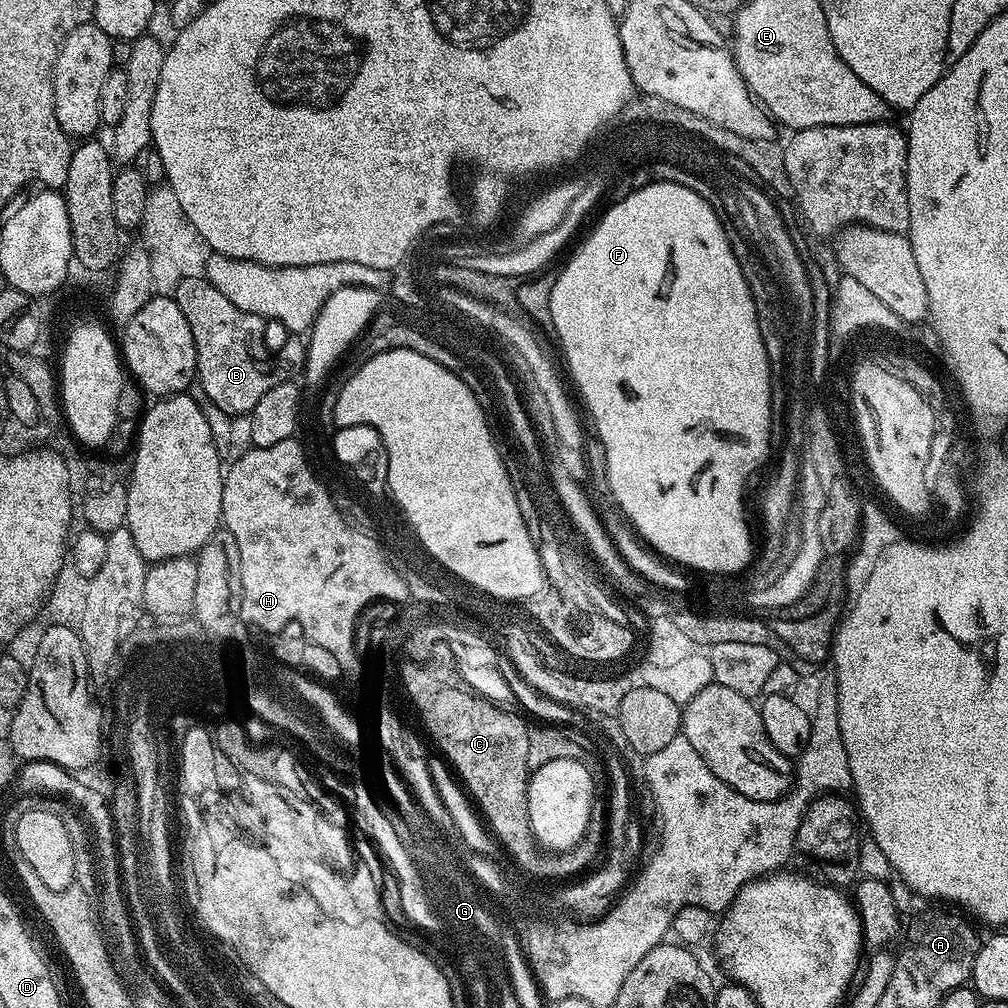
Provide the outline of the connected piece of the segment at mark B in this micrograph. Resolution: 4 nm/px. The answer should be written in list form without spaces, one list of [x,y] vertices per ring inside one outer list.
[[[204,276],[194,278],[184,278],[178,283],[174,293],[174,299],[178,302],[178,310],[182,310],[182,315],[186,318],[190,326],[190,334],[194,334],[194,350],[196,351],[196,380],[198,388],[204,391],[203,399],[207,403],[218,406],[218,410],[226,410],[226,414],[231,416],[243,416],[251,414],[254,406],[258,406],[262,394],[270,390],[275,384],[285,383],[289,379],[291,372],[301,371],[302,361],[306,356],[306,348],[303,343],[299,344],[299,339],[288,338],[280,344],[280,349],[273,354],[268,349],[268,336],[264,333],[266,321],[258,314],[250,314],[246,310],[240,310],[230,302],[219,290],[214,290],[212,283]]]

